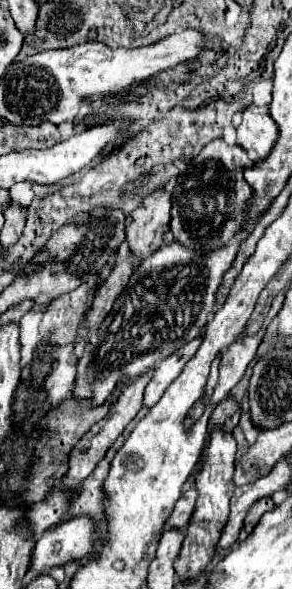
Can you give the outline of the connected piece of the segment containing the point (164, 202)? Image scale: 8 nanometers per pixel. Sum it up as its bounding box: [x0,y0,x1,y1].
[126,188,170,260]

